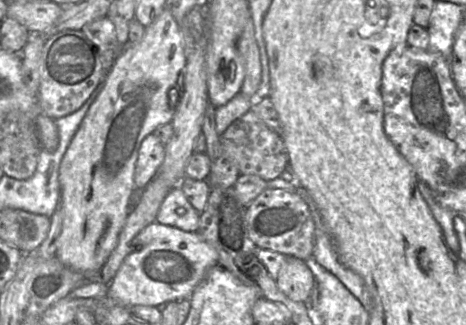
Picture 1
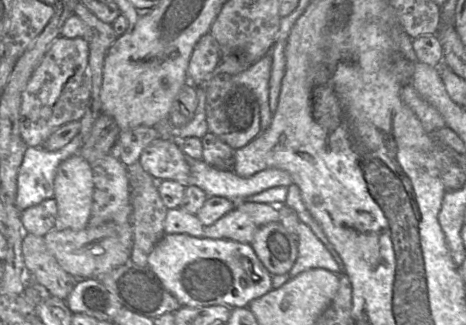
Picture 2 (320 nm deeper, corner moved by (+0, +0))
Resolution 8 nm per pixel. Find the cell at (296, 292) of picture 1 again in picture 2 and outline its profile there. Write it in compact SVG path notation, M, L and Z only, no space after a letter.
M280 221L258 227L251 246L272 276L289 273L298 256L297 242Z

